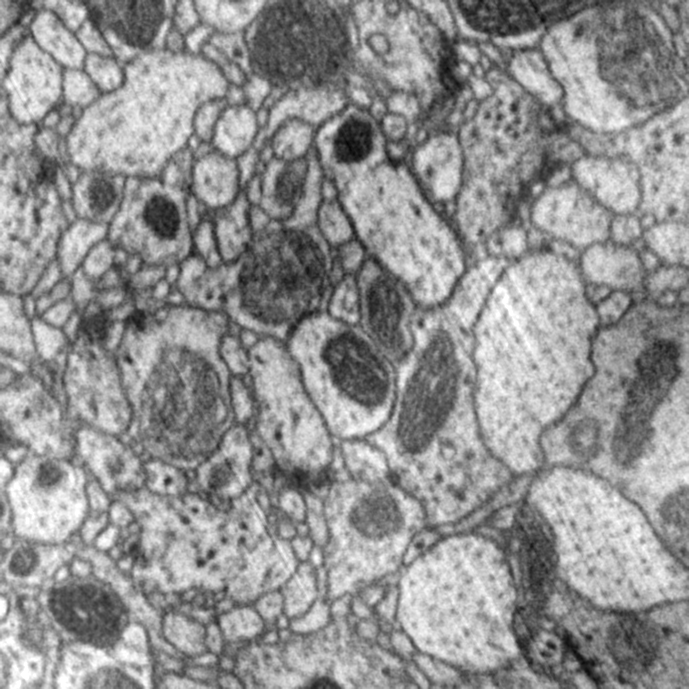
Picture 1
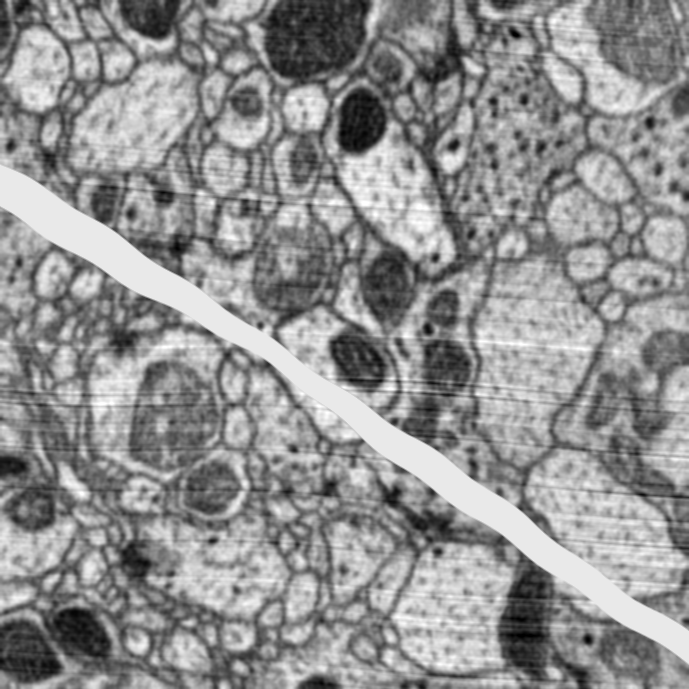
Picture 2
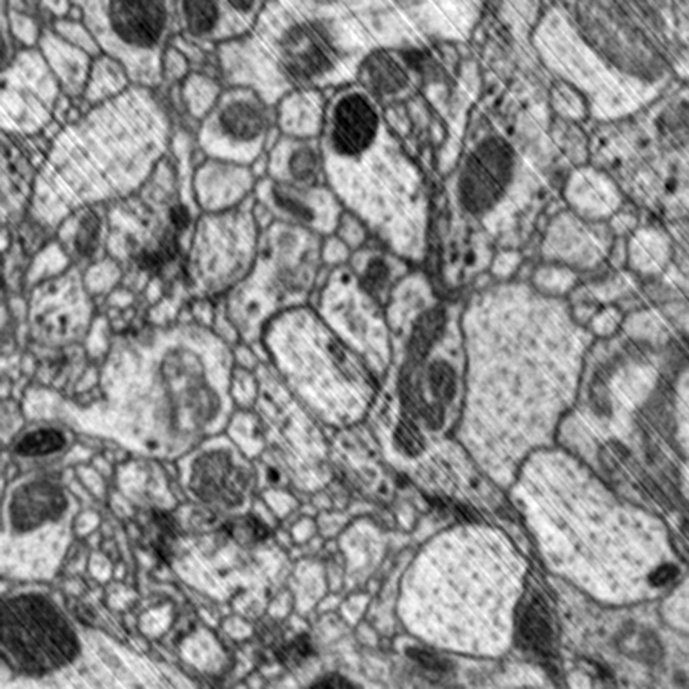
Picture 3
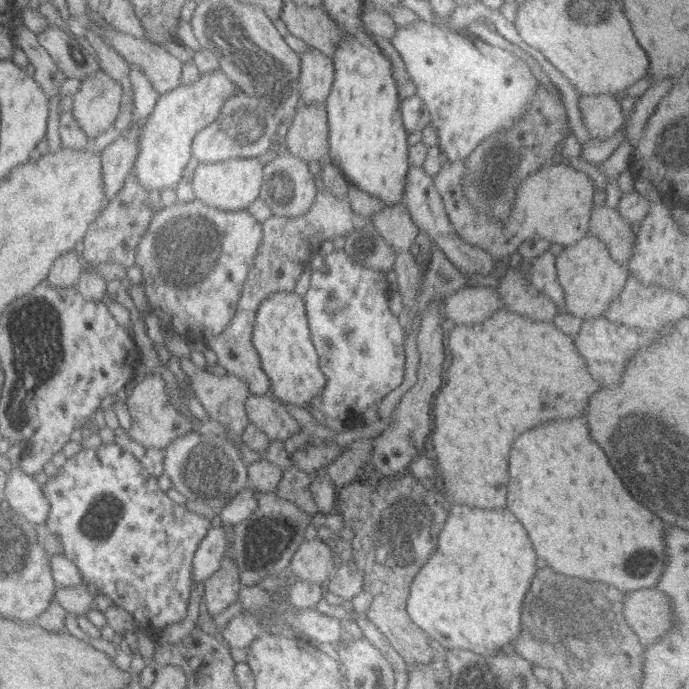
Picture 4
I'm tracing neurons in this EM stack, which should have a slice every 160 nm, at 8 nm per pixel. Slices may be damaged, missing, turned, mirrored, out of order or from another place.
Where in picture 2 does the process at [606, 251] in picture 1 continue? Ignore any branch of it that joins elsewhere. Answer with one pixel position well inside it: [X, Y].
[584, 264]

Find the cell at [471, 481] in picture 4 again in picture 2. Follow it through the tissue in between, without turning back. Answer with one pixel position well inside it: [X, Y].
[535, 336]

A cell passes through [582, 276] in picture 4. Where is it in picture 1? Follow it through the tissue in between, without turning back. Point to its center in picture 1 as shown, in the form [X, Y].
[565, 212]

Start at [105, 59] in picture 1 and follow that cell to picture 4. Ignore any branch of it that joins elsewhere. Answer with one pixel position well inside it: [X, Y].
[95, 106]

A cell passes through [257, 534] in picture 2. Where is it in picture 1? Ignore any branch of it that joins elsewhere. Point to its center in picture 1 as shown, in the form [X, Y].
[186, 544]

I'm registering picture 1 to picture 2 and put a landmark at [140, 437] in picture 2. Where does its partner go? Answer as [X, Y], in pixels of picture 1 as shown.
[151, 419]

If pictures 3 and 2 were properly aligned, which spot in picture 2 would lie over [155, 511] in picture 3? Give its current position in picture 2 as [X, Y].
[145, 526]

